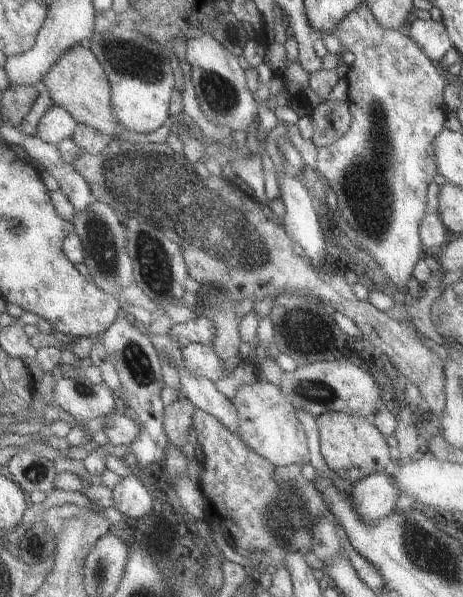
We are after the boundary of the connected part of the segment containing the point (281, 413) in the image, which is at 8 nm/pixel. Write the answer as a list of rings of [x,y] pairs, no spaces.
[[[259,380],[253,384],[243,384],[231,400],[239,418],[237,436],[261,459],[275,467],[303,466],[310,462],[306,433],[299,422],[297,410],[281,395],[278,386]]]

